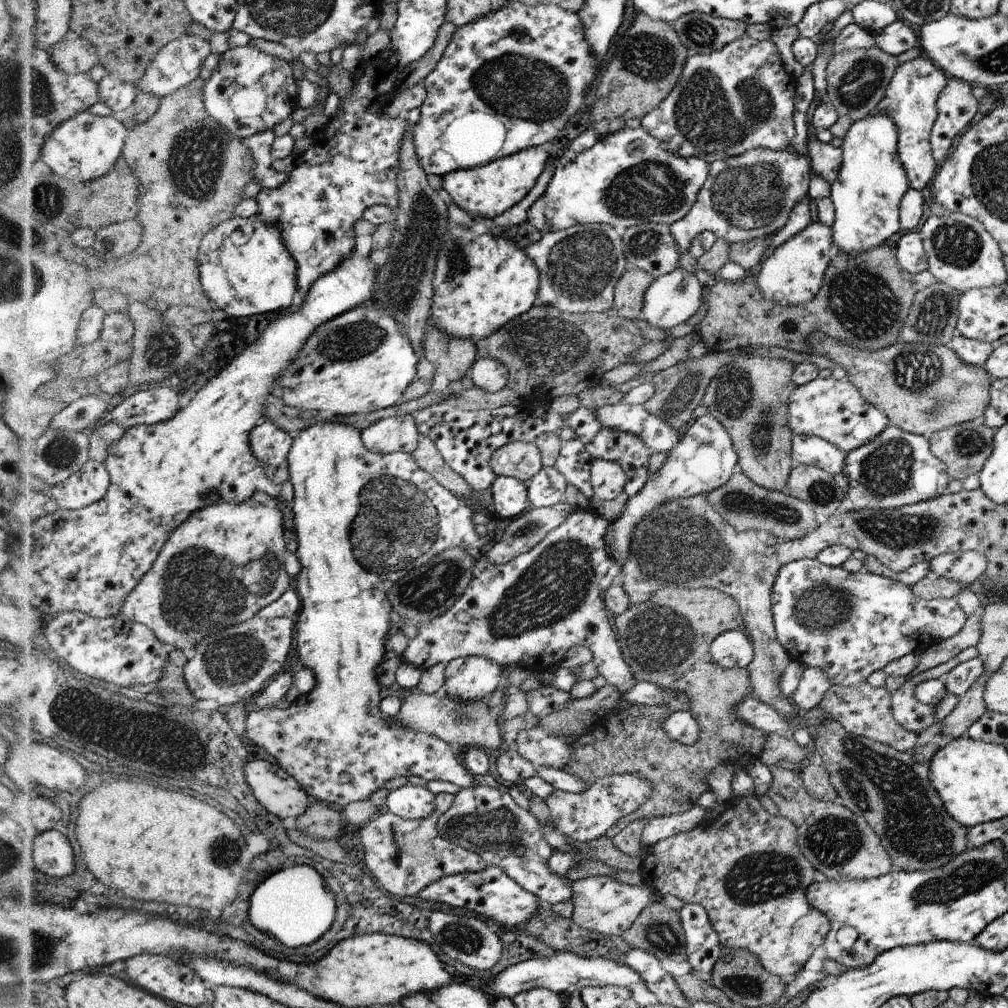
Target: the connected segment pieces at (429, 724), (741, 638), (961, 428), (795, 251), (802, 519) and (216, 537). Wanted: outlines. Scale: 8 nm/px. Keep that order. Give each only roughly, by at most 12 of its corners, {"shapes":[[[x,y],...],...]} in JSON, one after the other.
{"shapes":[[[414,691],[391,719],[462,748],[502,750],[482,700]],[[744,630],[720,633],[711,660],[746,669],[753,644]],[[983,416],[928,435],[951,478],[978,474],[997,429]],[[813,222],[757,268],[767,300],[810,302],[838,254]],[[736,471],[707,494],[738,532],[764,530],[785,541],[821,523],[787,491]],[[204,507],[122,614],[188,650],[294,580],[282,515]]]}

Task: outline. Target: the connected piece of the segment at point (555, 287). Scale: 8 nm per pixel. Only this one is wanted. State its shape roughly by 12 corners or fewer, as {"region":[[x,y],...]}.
{"region":[[606,223],[542,234],[524,248],[536,305],[613,306],[626,257]]}

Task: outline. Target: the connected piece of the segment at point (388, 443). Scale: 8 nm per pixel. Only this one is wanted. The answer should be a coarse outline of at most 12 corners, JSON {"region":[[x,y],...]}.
{"region":[[412,414],[361,433],[371,453],[412,453],[420,432]]}

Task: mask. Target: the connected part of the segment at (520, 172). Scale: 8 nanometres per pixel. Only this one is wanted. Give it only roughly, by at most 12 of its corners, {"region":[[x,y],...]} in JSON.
{"region":[[538,145],[441,178],[447,201],[493,219],[534,188]]}

